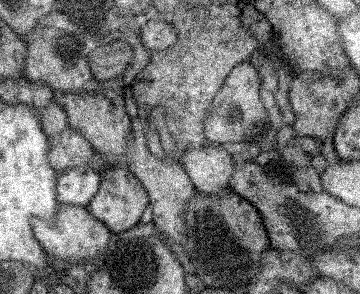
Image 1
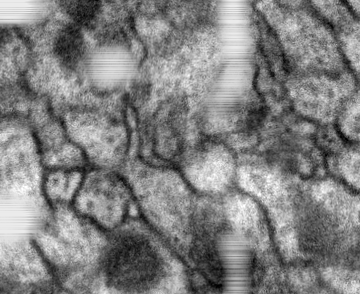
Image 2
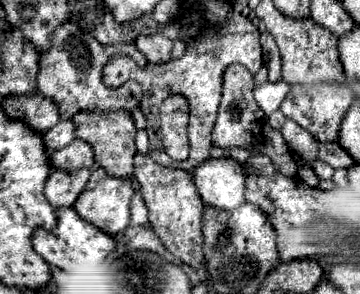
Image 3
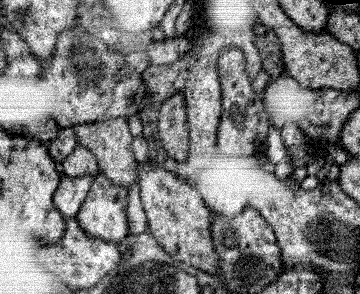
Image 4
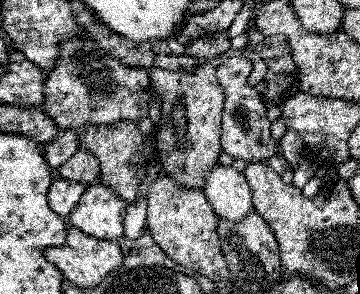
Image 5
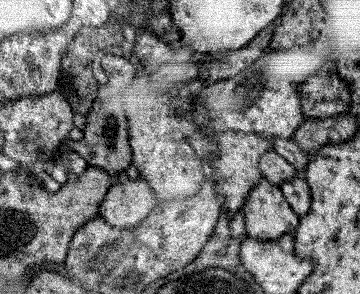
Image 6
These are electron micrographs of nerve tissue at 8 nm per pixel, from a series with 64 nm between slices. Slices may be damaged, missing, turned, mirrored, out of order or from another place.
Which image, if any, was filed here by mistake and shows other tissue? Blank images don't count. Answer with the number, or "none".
none

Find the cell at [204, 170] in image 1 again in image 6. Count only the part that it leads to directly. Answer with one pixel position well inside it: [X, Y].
[126, 204]

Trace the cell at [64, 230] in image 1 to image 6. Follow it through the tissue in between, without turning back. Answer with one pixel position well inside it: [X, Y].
[275, 266]

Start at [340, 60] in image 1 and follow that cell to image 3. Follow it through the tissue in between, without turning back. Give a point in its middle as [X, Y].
[308, 53]

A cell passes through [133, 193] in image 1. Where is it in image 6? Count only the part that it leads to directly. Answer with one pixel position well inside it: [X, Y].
[265, 212]

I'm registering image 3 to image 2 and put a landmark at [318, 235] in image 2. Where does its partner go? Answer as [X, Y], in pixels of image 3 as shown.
[322, 232]

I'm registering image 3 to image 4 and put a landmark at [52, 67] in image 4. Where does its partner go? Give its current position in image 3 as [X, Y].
[57, 66]

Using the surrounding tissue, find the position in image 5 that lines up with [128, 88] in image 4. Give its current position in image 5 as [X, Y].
[132, 84]

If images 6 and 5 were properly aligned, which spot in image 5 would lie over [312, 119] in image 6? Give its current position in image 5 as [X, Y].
[39, 114]

